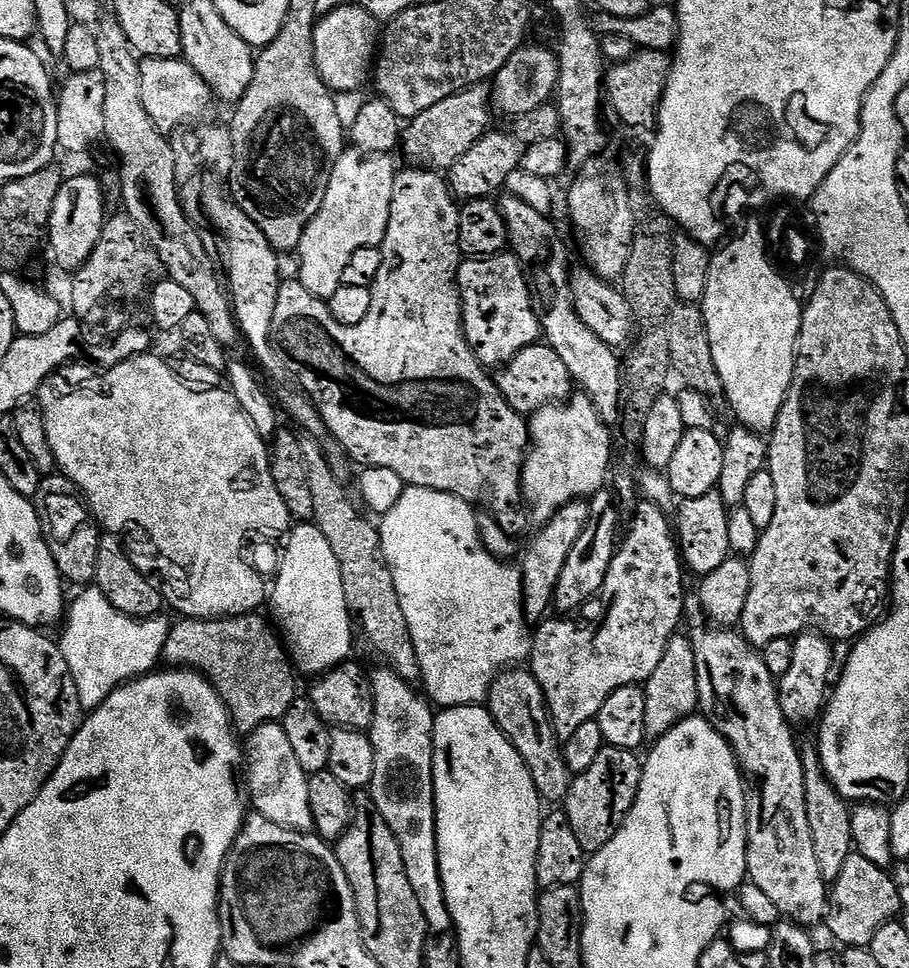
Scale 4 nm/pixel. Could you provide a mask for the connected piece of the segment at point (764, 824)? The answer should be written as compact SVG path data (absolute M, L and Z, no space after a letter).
M700 624L693 632L690 632L690 640L696 651L696 665L698 666L698 698L700 699L699 711L703 719L709 720L714 730L722 738L726 738L730 750L736 755L736 763L744 777L746 785L746 876L758 890L762 890L769 896L770 902L778 906L781 917L787 918L791 923L813 926L820 924L824 919L824 911L828 909L829 885L824 883L822 870L818 870L818 857L814 855L814 834L810 834L810 818L806 818L806 786L804 785L804 771L802 770L802 758L800 757L800 744L792 737L793 725L789 724L786 714L782 714L782 706L778 702L778 680L766 670L766 662L763 655L753 648L739 631L729 630L724 626L709 626Z

